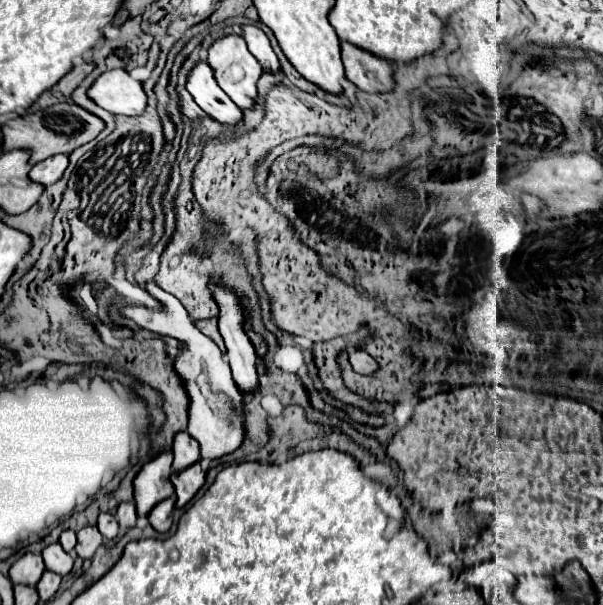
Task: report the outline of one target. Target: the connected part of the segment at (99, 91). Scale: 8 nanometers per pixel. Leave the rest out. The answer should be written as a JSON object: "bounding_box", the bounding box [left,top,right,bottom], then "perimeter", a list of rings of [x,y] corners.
{"bounding_box":[87,69,147,115],"perimeter":[[[113,69],[99,75],[87,95],[113,115],[139,115],[147,105],[143,85],[125,69]]]}

